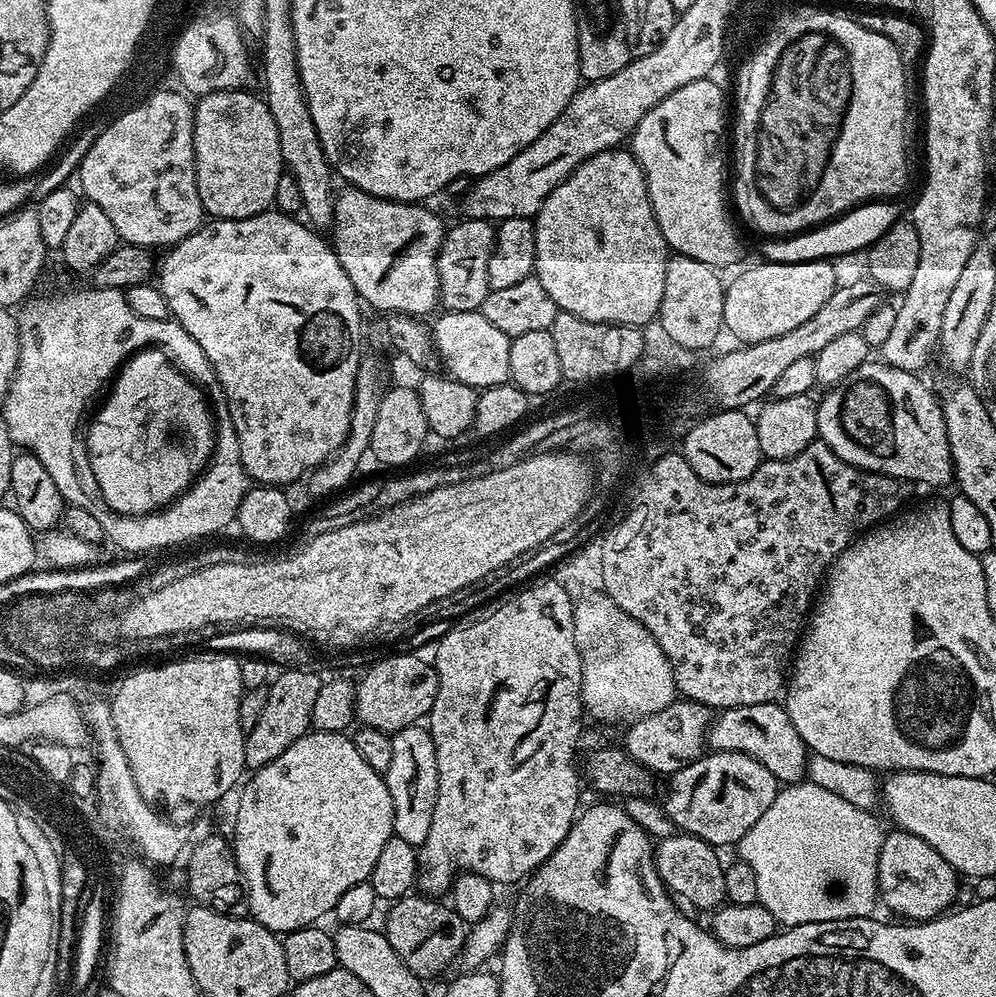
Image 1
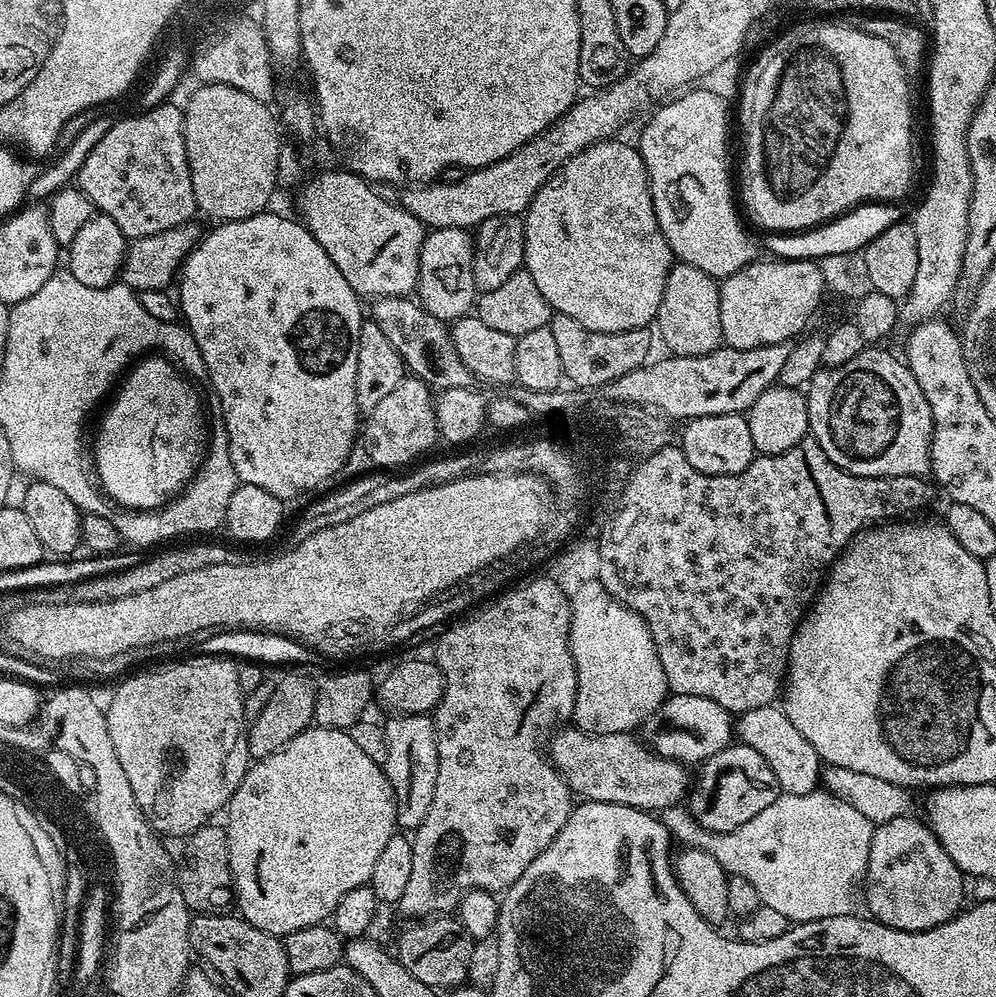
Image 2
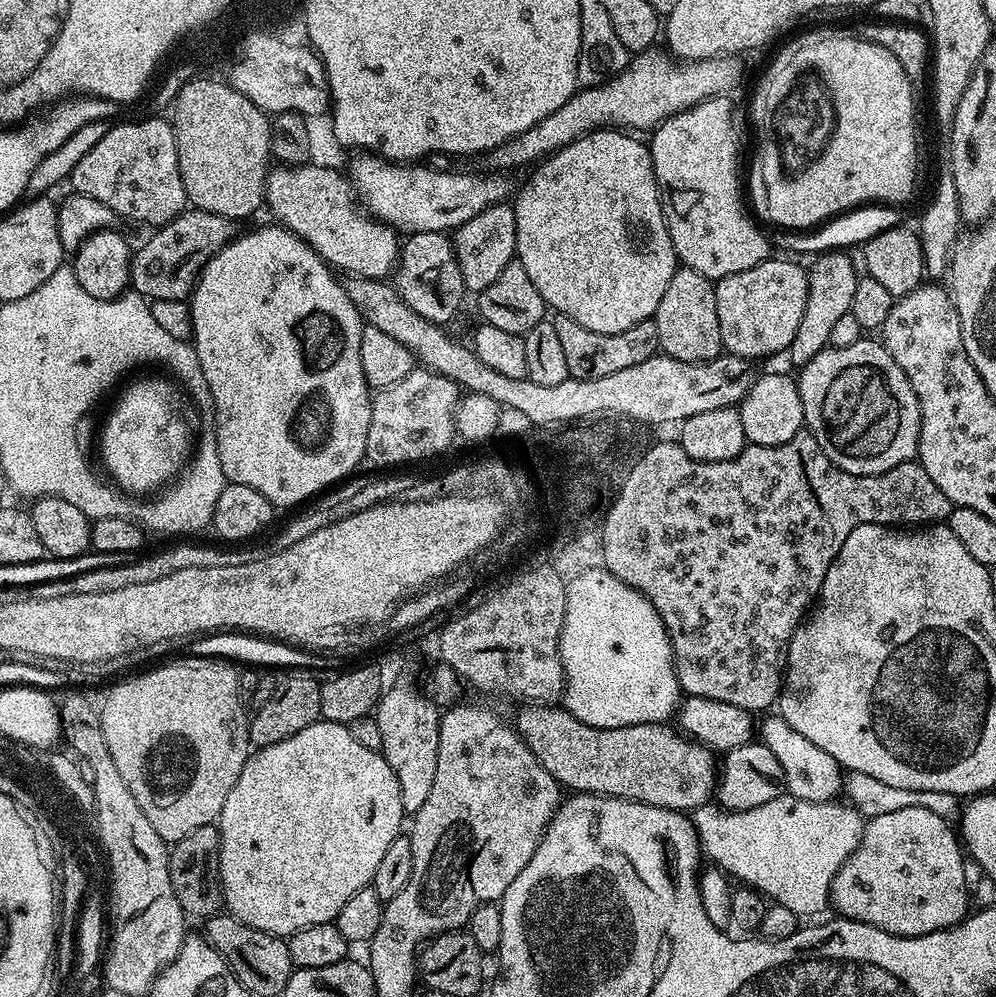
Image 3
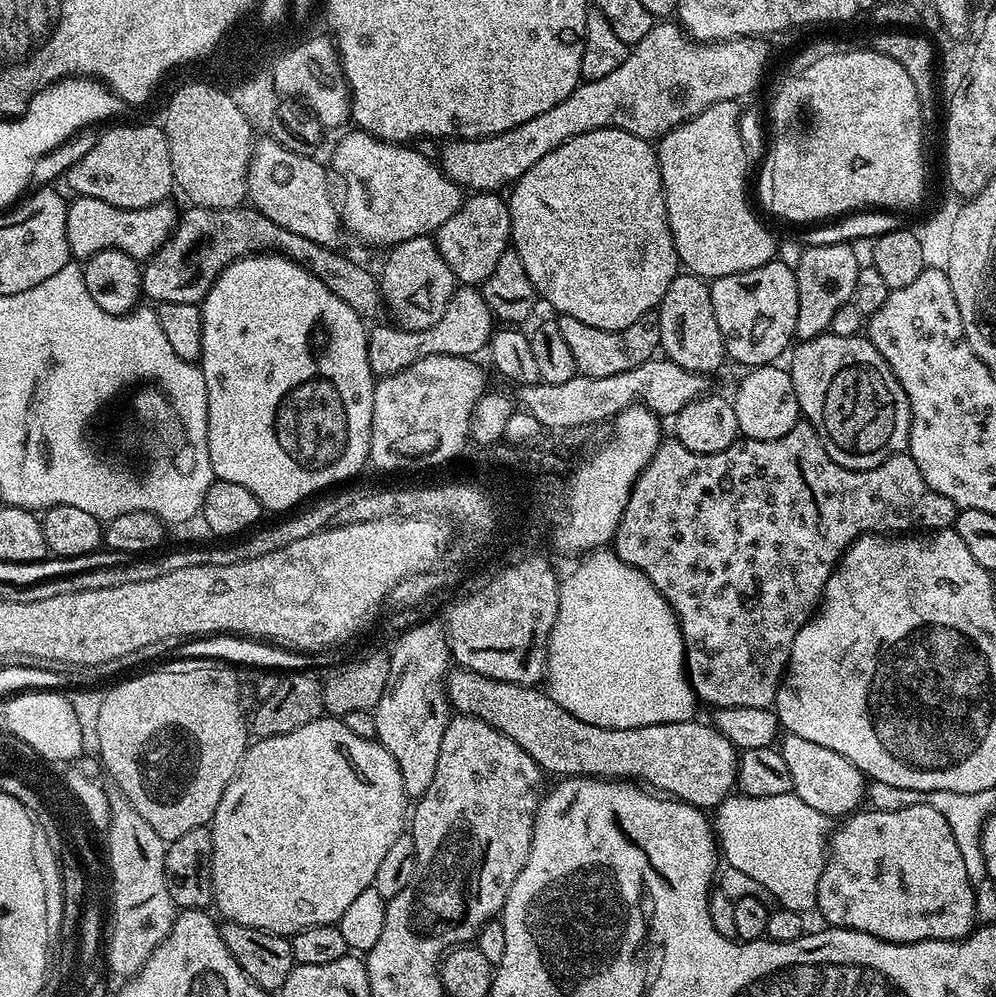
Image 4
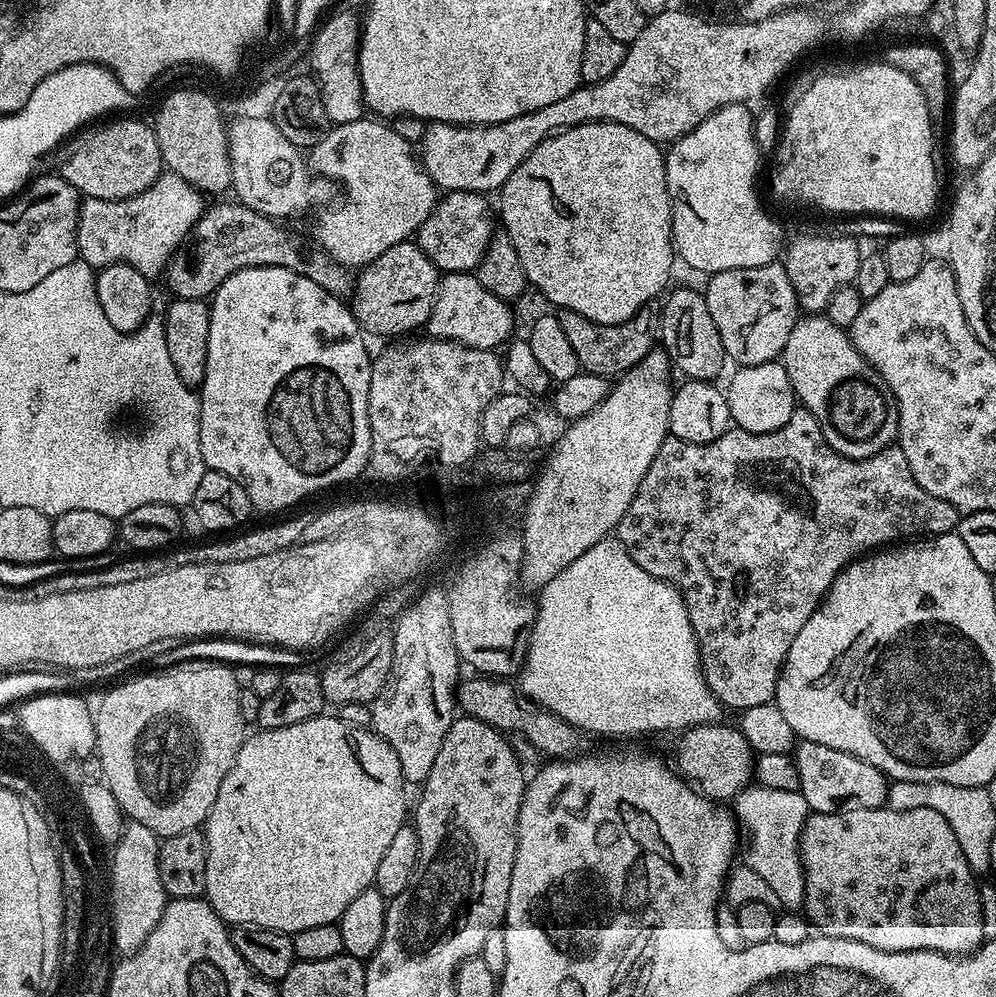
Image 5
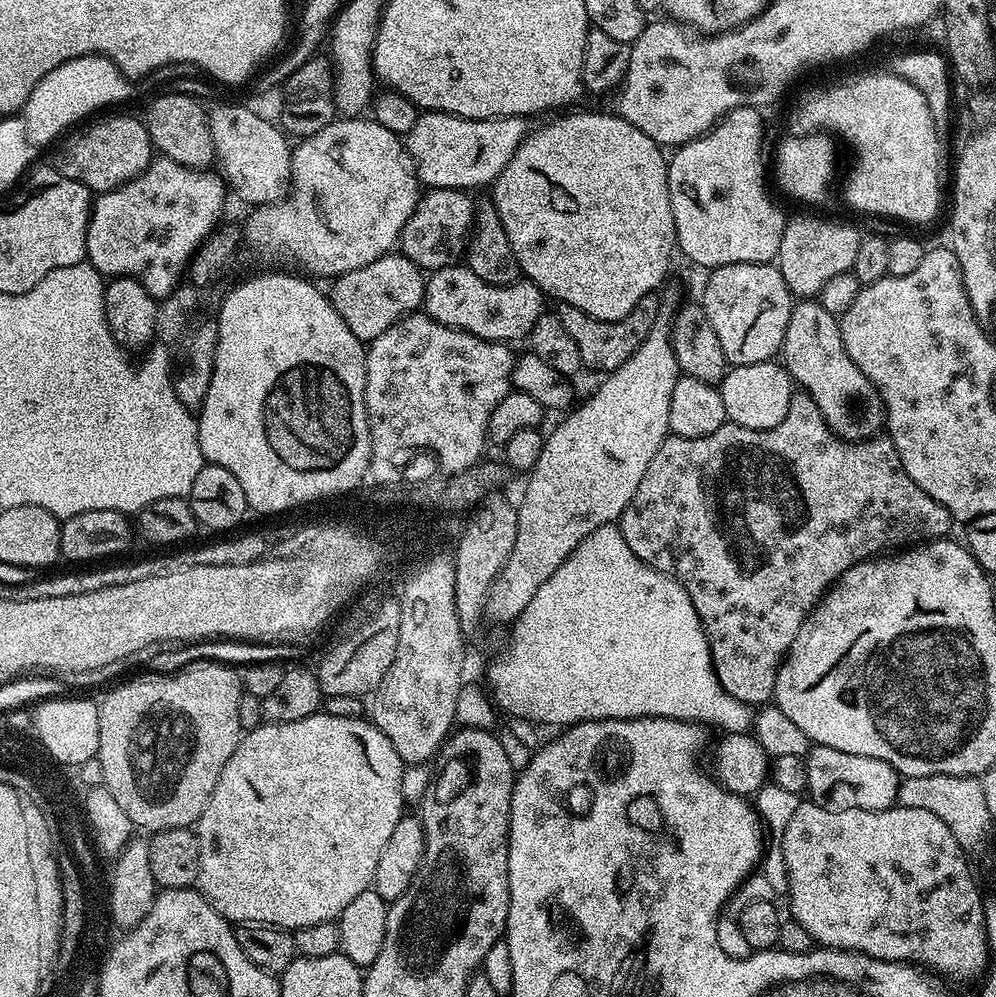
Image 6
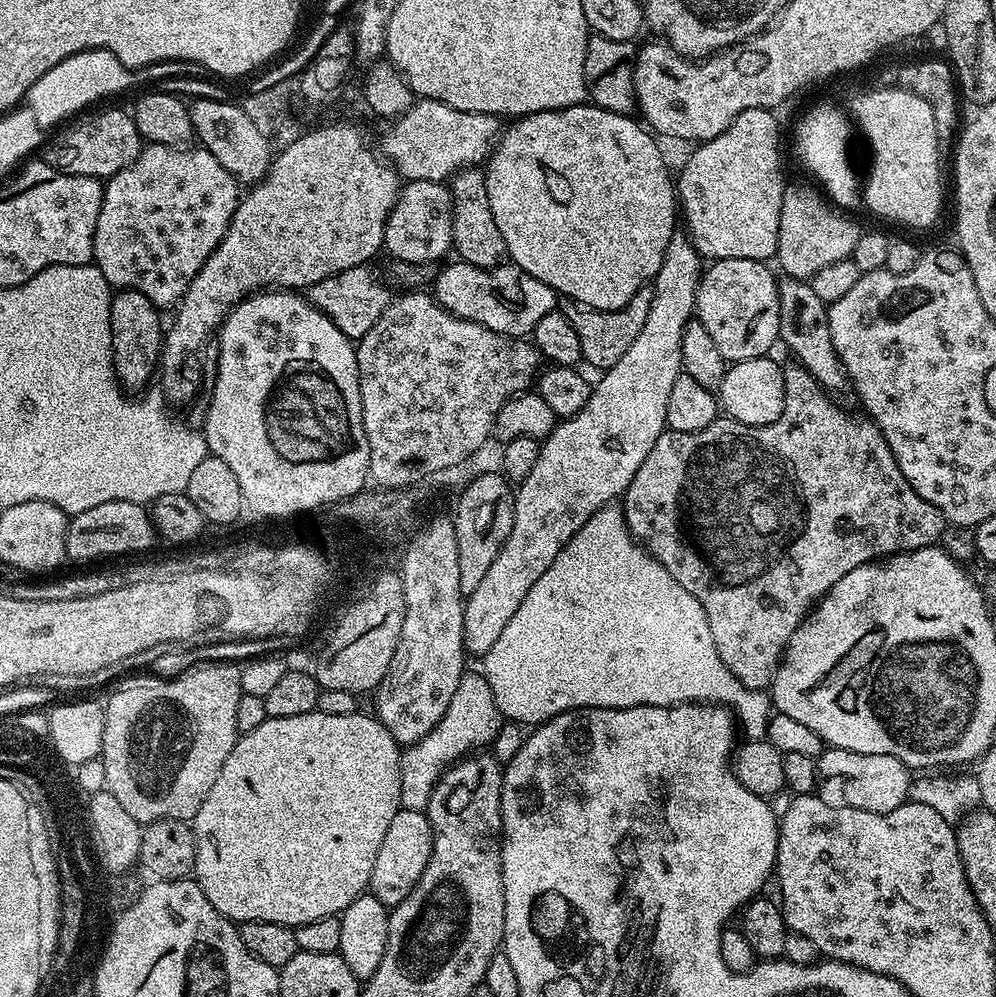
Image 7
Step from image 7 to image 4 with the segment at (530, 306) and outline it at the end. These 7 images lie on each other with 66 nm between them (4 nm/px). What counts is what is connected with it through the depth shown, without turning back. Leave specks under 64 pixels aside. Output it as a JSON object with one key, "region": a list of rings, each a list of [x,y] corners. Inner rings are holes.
{"region":[[[460,286],[450,298],[442,318],[421,332],[405,331],[401,340],[380,340],[376,332],[368,336],[368,368],[373,377],[393,376],[401,372],[418,358],[427,356],[466,356],[475,357],[475,352],[483,353],[487,349],[494,331],[494,317],[484,300],[483,291],[475,287]]]}

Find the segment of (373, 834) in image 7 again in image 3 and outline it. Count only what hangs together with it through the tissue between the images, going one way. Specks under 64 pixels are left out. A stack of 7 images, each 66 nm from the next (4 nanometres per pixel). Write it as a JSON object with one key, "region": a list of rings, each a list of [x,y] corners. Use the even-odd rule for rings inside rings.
{"region":[[[323,718],[316,720],[310,726],[306,726],[306,730],[298,730],[298,734],[290,734],[290,738],[282,738],[282,742],[274,742],[274,746],[256,748],[242,766],[242,774],[238,774],[238,782],[234,782],[234,790],[230,790],[229,796],[226,797],[226,806],[222,806],[218,821],[219,888],[222,893],[223,907],[246,926],[281,938],[293,936],[295,932],[306,926],[331,924],[342,910],[342,906],[350,902],[353,894],[358,894],[358,890],[371,885],[374,870],[378,870],[386,850],[390,850],[390,842],[394,842],[402,834],[403,828],[400,827],[403,824],[405,827],[406,813],[402,806],[402,794],[398,790],[398,778],[394,778],[394,770],[390,770],[383,752],[366,750],[366,746],[361,746],[350,735],[346,724],[335,724]]]}

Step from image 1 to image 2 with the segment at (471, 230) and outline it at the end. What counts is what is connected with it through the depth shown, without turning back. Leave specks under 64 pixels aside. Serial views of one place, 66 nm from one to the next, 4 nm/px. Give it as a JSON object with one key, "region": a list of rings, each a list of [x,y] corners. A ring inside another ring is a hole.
{"region":[[[433,228],[425,235],[415,295],[418,303],[434,314],[434,318],[455,322],[473,311],[478,299],[472,269],[473,251],[473,237],[463,228]]]}

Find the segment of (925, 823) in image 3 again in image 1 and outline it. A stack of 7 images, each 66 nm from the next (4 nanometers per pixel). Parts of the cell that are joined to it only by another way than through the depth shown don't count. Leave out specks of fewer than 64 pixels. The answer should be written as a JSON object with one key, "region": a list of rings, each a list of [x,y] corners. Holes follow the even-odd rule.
{"region":[[[892,830],[885,835],[878,854],[876,887],[879,903],[897,912],[897,917],[908,922],[934,920],[955,905],[958,873],[930,842],[903,830]]]}

